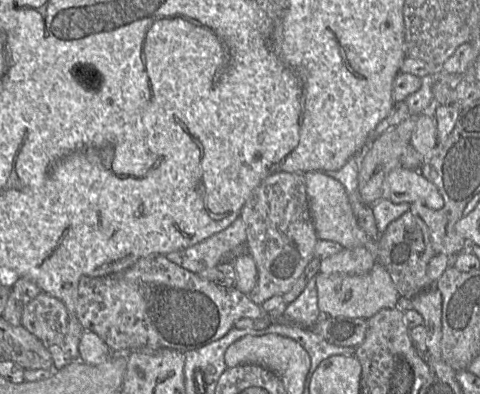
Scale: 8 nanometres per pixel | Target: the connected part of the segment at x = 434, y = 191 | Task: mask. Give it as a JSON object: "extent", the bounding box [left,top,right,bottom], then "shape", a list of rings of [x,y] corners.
{"extent":[384,167,444,210],"shape":[[[398,167],[384,180],[384,196],[393,203],[422,202],[428,208],[439,210],[444,200],[437,187],[427,180],[420,170]]]}

